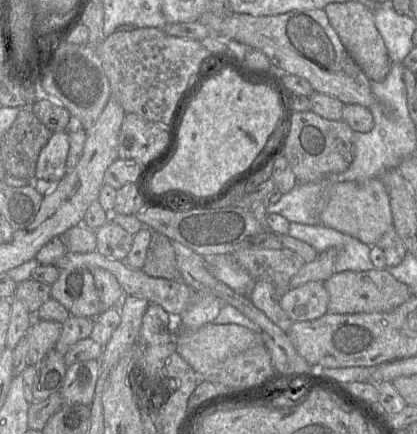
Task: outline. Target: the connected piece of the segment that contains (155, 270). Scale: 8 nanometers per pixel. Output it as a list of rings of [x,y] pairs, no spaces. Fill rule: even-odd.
[[[153,232],[142,271],[151,277],[182,281],[172,241],[159,232]]]

